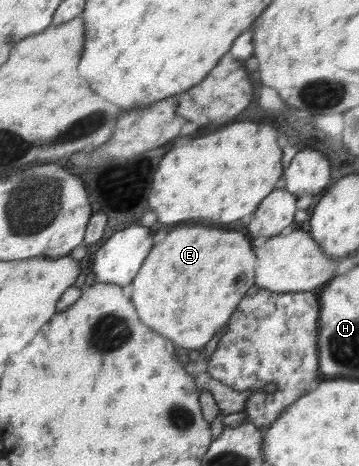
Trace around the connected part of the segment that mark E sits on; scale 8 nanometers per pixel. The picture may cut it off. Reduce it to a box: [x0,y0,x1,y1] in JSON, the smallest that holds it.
[132,226,256,350]

